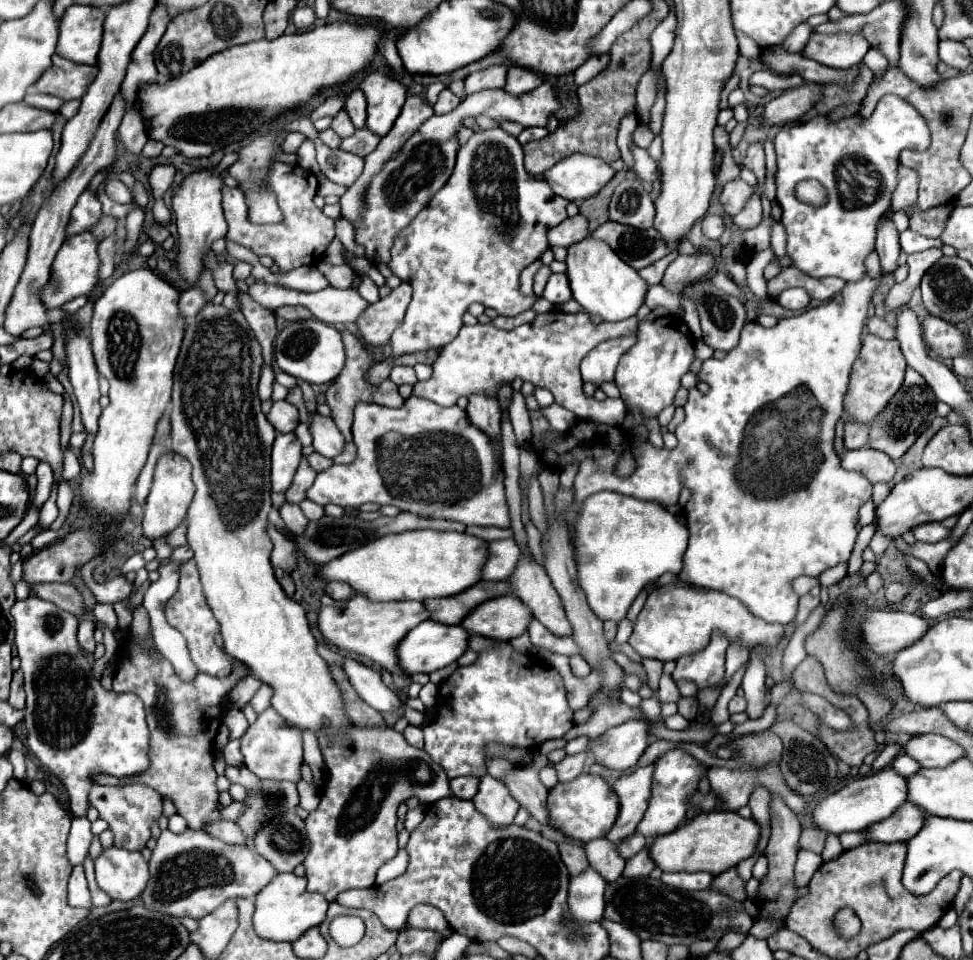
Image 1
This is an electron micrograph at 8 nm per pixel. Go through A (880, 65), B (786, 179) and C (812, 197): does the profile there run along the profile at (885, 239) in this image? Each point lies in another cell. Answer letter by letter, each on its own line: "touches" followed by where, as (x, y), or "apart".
A: apart
B: touches (878, 229)
C: apart

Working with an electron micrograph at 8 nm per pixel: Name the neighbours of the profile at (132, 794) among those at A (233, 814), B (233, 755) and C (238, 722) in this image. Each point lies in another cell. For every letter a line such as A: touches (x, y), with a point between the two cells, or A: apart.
A: apart
B: apart
C: apart

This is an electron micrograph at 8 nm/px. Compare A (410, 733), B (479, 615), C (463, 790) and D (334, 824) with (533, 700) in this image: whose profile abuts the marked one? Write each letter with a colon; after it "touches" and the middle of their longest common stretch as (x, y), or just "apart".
A: touches (423, 737)
B: touches (501, 640)
C: touches (464, 775)
D: touches (436, 762)

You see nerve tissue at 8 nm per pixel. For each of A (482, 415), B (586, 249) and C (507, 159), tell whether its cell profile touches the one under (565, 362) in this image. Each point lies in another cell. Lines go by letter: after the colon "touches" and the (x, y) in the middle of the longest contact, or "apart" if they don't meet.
A: touches (483, 395)
B: touches (619, 320)
C: touches (454, 337)

